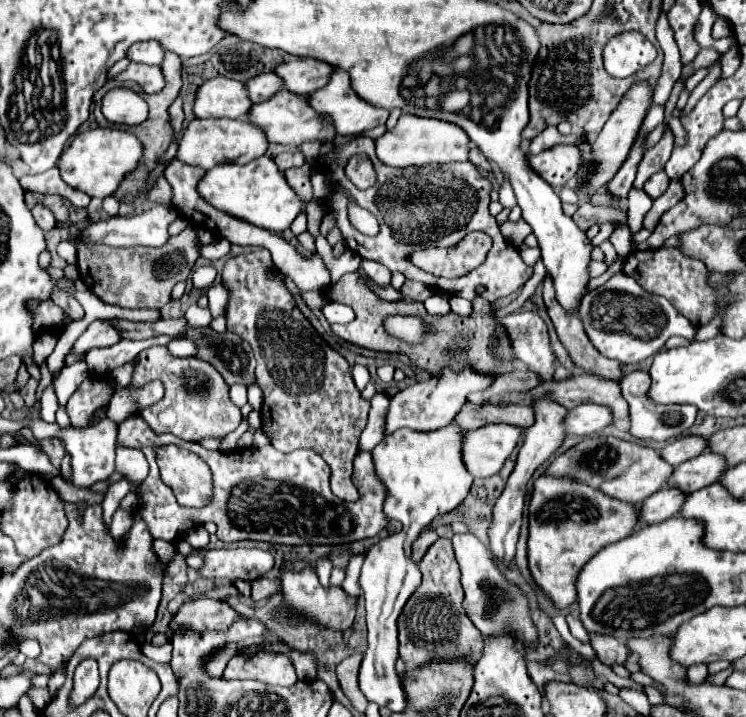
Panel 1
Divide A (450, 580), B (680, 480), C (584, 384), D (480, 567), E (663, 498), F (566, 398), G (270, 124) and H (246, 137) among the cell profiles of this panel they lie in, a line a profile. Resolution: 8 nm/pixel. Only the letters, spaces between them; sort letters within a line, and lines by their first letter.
A
B
C F
D
E
G
H

